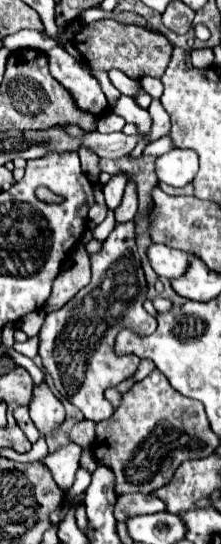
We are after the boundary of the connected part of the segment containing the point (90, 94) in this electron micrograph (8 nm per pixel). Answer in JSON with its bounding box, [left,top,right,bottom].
[46,47,108,115]

